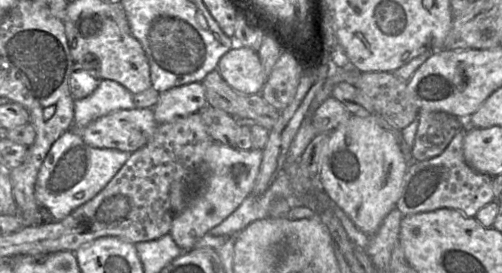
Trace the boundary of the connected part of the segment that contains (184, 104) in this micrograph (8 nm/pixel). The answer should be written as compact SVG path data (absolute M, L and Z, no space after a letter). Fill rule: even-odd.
M194 82L160 93L153 112L159 125L199 112L206 105L204 87L200 82Z

